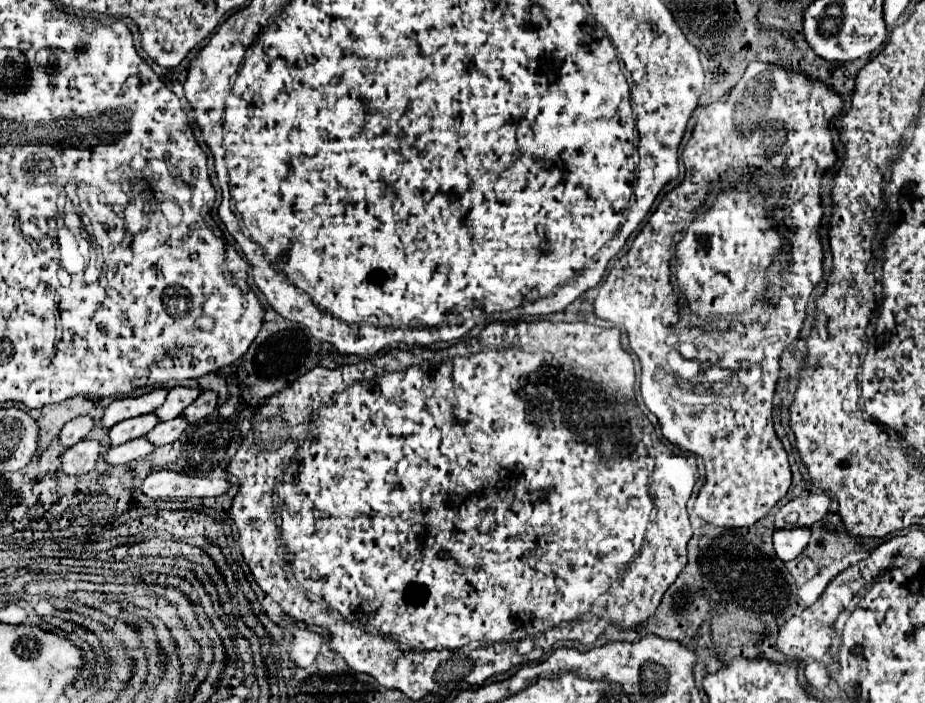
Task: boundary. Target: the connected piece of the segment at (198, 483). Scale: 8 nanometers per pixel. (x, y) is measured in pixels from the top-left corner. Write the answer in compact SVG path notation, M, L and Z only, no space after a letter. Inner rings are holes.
M156 471L144 479L140 491L152 501L172 501L192 497L218 497L226 493L228 487L230 483L226 479L190 477L176 471Z

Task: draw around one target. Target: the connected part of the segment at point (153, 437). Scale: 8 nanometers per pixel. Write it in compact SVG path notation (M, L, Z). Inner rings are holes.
M176 417L176 419L172 419L172 421L158 423L158 425L146 435L146 439L148 439L154 447L174 443L174 441L182 435L182 431L186 429L186 425L188 425L188 423L184 421L184 417Z

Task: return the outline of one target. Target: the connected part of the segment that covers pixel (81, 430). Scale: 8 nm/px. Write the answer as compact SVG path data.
M76 417L74 421L68 421L68 423L64 425L64 429L60 431L58 441L60 441L60 445L64 445L64 447L72 447L72 445L76 445L78 441L82 441L92 427L94 427L92 417Z

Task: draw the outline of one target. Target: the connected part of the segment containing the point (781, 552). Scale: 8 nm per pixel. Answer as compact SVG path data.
M808 527L780 529L774 533L774 551L782 561L792 561L804 551L804 547L808 545L808 539L810 539Z

